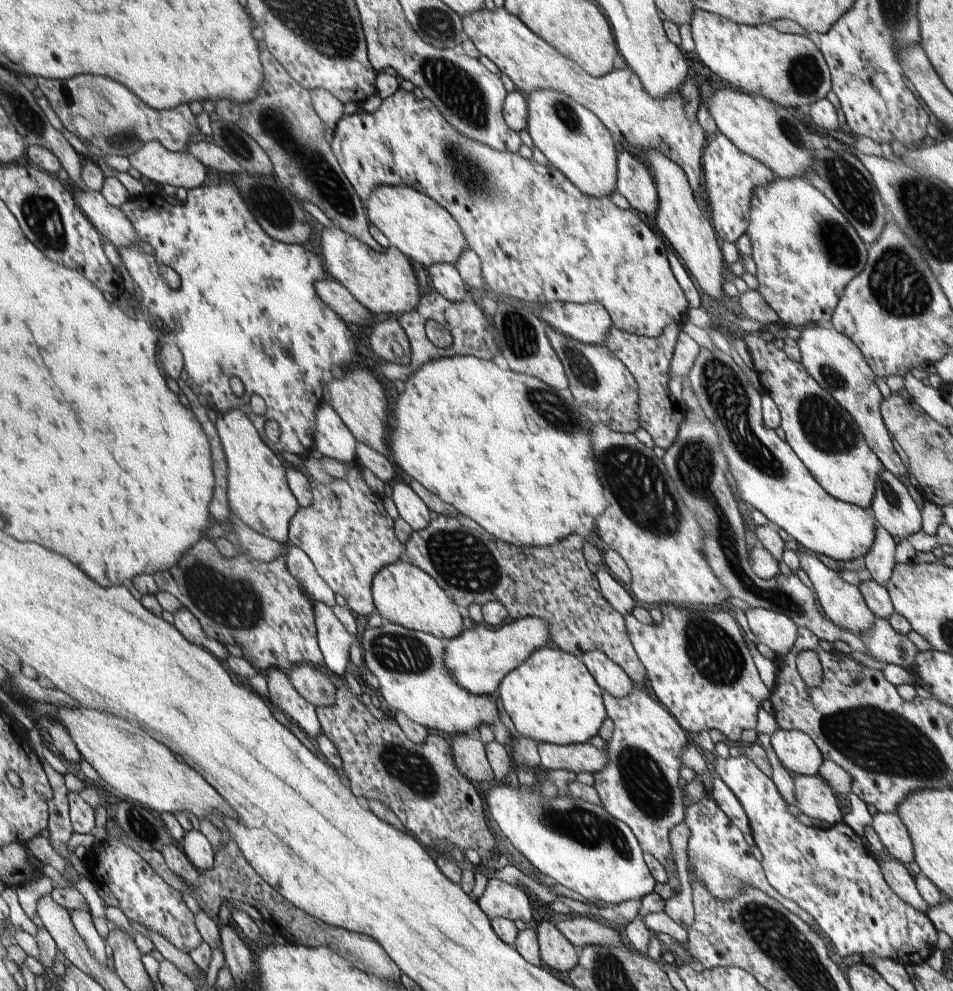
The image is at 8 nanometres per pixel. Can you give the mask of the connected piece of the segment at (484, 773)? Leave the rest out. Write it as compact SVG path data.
M456 735L453 737L452 750L460 772L465 772L468 780L492 782L496 780L494 769L487 759L487 751L478 736Z

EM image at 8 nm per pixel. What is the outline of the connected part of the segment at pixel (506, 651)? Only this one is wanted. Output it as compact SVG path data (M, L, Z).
M536 617L514 619L496 630L488 630L483 625L474 626L454 637L447 644L445 664L451 669L452 676L473 695L496 695L503 678L518 668L538 649L552 645L549 624Z

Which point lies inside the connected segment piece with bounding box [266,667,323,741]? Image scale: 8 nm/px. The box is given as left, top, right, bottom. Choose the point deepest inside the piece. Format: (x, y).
(289, 702)

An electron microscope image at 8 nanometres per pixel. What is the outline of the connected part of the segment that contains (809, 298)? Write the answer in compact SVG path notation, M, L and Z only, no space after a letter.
M779 177L767 187L758 187L751 200L751 223L747 228L747 236L752 243L753 260L756 263L756 278L760 283L758 292L766 299L766 302L779 314L781 326L791 326L797 329L804 328L813 322L830 322L836 305L844 294L846 285L858 276L866 266L867 250L857 230L846 220L846 217L820 192L808 179L794 177L791 179L780 179Z

